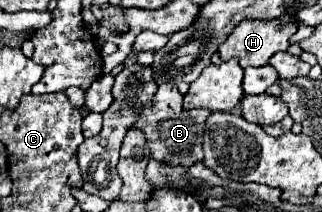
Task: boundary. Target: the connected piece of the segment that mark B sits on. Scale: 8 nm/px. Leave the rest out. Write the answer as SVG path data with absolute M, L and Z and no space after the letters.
M164 83L164 85L158 87L152 105L148 105L140 111L134 127L140 129L146 135L150 157L154 161L160 161L160 163L166 163L166 165L190 167L194 163L204 161L202 135L204 135L204 121L210 115L212 115L212 111L208 111L208 109L186 111L182 107L182 95L180 95L178 87L174 83Z

